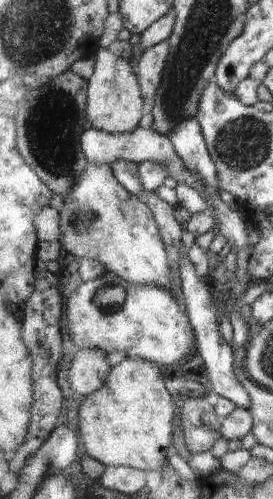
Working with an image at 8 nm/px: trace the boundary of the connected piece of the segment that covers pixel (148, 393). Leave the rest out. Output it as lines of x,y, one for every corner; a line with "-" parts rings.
126,357
116,364
102,389
93,393
80,407
80,435
86,454
107,466
132,466
148,471
164,469
173,452
174,429
177,421
172,393
166,387
167,374
157,363

